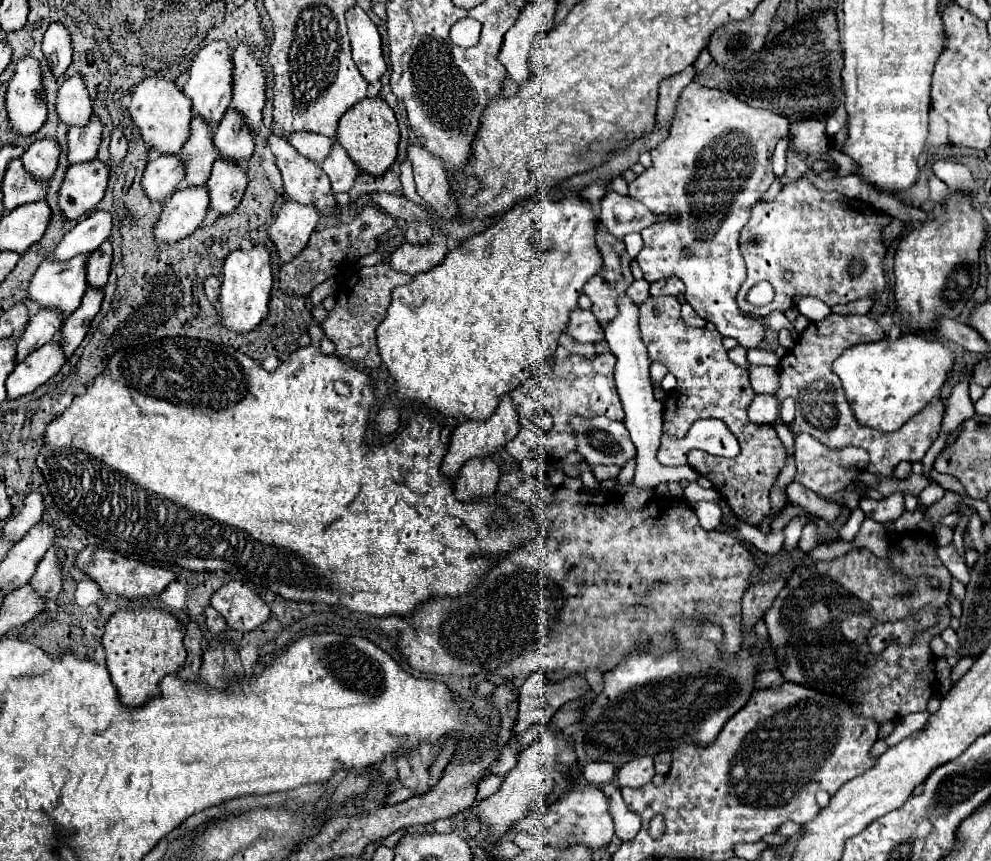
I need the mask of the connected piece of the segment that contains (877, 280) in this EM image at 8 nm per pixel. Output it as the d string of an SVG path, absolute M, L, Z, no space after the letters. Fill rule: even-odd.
M797 178L797 180L789 182L777 194L775 200L771 200L771 202L759 200L751 210L749 222L741 230L739 246L741 246L741 254L747 262L747 280L741 284L741 288L737 292L737 306L741 308L741 312L747 312L755 318L763 318L763 316L771 314L773 310L785 312L789 308L795 308L797 302L805 296L819 298L827 306L847 304L847 302L867 298L867 296L879 298L885 288L885 276L883 276L883 268L881 268L881 260L885 256L885 246L881 244L881 228L889 222L891 222L889 214L879 214L871 206L867 206L859 200L851 200L841 192L823 192L823 190L815 188L809 182L809 178ZM855 262L863 264L863 272L859 276L849 274L849 266ZM783 270L793 272L791 282L785 282L781 278ZM759 280L767 280L775 288L773 302L769 306L761 306L761 308L751 306L745 300L745 294L749 292L749 288L753 284L757 284Z

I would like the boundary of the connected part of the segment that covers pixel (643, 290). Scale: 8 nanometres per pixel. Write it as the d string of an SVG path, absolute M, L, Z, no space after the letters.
M635 280L635 282L629 286L627 296L633 300L635 306L639 306L639 304L645 302L645 298L649 296L649 282L647 282L647 280Z

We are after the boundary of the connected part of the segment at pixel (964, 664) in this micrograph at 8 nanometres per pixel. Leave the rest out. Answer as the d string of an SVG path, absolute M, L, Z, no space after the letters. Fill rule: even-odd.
M963 658L963 660L959 660L959 664L953 668L953 672L951 672L951 680L953 680L953 684L951 686L955 686L955 682L971 668L971 664L973 664L973 660L971 658Z

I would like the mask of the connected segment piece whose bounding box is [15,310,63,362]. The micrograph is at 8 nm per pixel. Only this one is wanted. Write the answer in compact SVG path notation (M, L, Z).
M39 310L35 316L31 316L25 332L17 340L15 362L23 362L31 352L51 342L59 332L61 322L63 316L57 310Z

